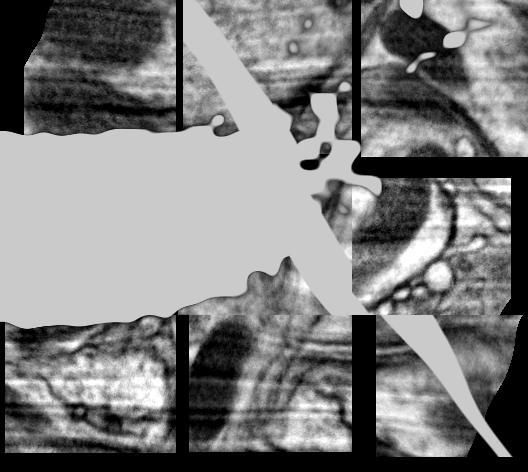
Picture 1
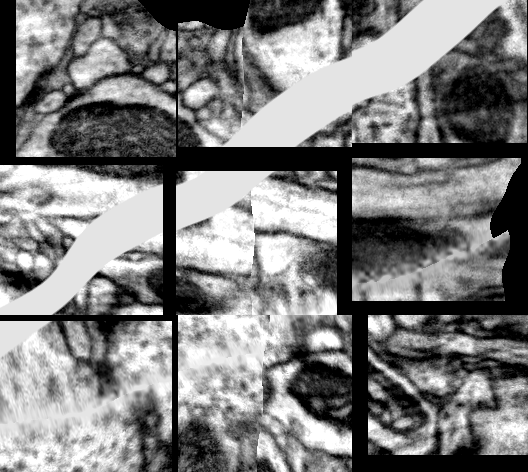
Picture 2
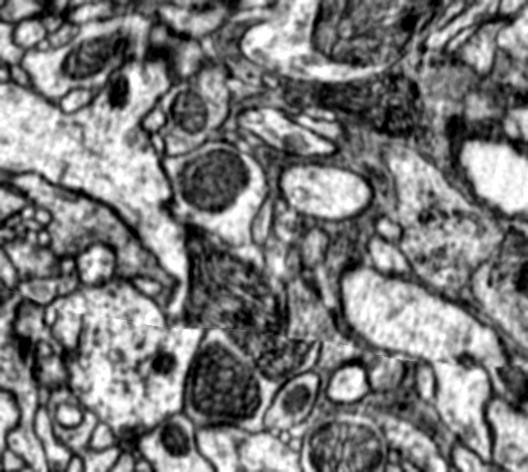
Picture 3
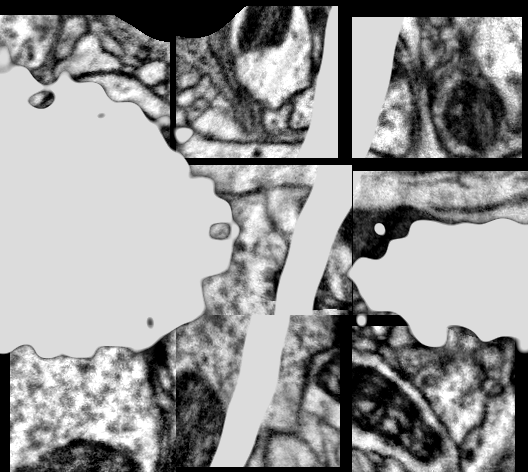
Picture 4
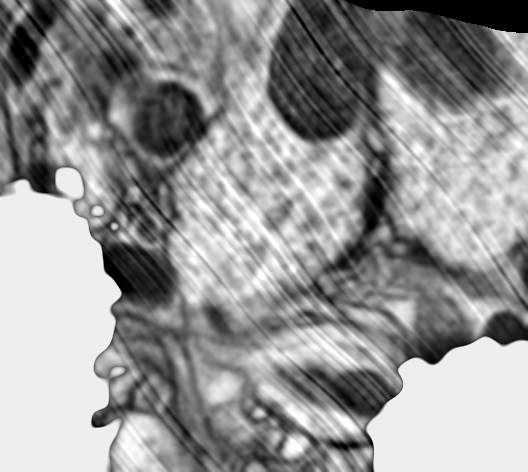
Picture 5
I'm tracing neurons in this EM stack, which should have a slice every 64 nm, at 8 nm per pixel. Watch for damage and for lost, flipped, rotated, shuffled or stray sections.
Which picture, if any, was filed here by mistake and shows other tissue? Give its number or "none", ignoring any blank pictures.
3

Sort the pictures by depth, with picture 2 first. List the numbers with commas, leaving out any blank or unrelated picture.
2, 4, 1, 5

